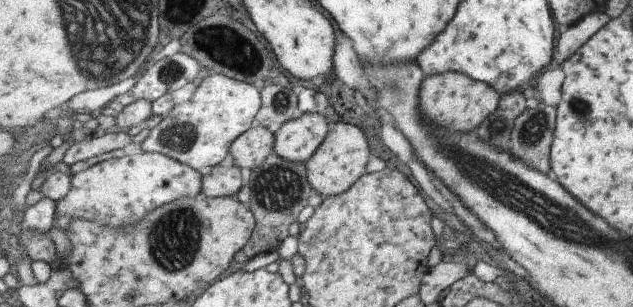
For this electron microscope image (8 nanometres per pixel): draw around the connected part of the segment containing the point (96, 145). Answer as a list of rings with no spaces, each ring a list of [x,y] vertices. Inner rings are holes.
[[[120,134],[104,135],[101,138],[89,138],[84,135],[65,150],[61,162],[76,167],[80,161],[117,150],[122,144],[123,137]]]

